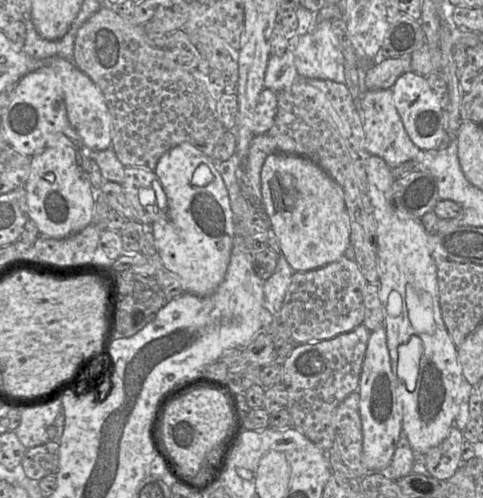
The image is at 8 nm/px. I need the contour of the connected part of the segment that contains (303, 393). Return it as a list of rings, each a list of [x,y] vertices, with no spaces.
[[[363,325],[333,338],[316,342],[296,344],[282,362],[282,380],[288,393],[286,408],[292,417],[292,426],[301,431],[309,440],[327,452],[335,443],[334,411],[352,392],[357,391],[362,364],[370,331]]]

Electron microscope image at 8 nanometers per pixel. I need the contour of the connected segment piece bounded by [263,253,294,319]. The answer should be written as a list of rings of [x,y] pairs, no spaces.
[[[281,253],[278,256],[277,266],[274,273],[265,280],[263,284],[265,308],[278,319],[293,273],[294,271]]]

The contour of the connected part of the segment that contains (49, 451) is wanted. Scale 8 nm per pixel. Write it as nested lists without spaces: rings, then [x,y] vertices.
[[[52,440],[26,450],[21,466],[30,479],[41,480],[55,474],[59,464],[59,443]]]

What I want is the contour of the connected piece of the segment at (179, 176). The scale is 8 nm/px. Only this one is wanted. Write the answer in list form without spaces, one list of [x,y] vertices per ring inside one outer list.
[[[188,142],[164,153],[153,170],[167,197],[167,207],[151,226],[163,266],[182,280],[185,293],[211,294],[223,281],[236,234],[236,220],[216,162]]]

